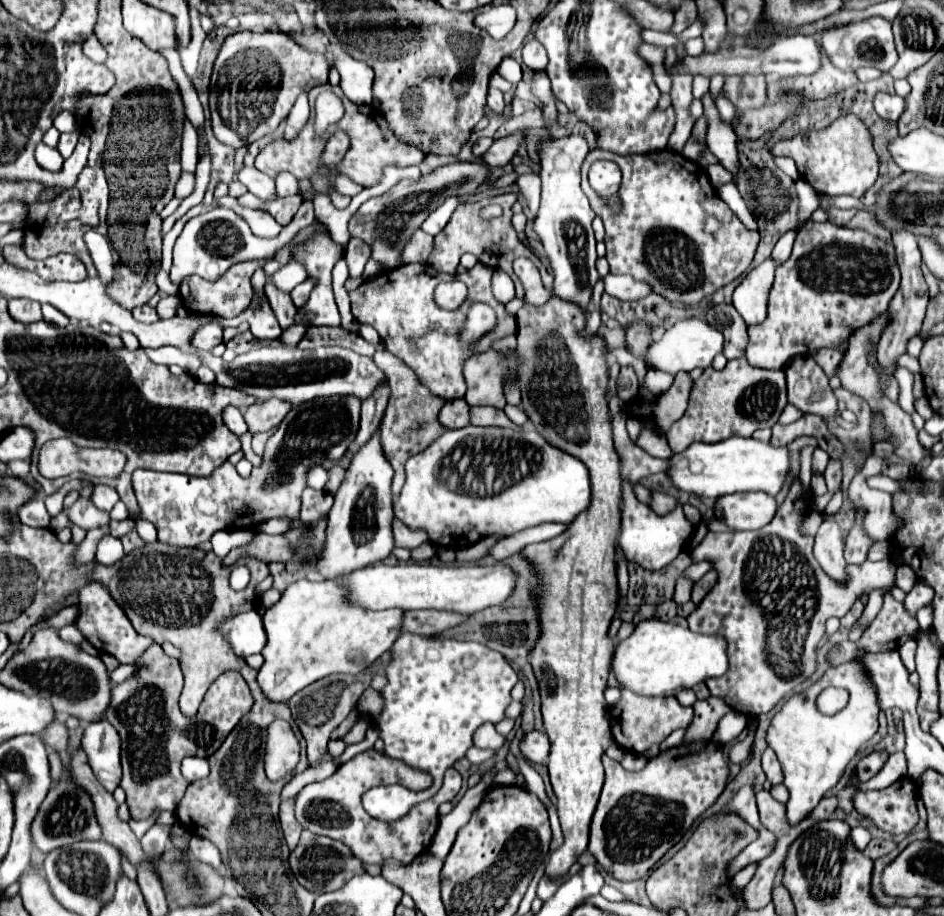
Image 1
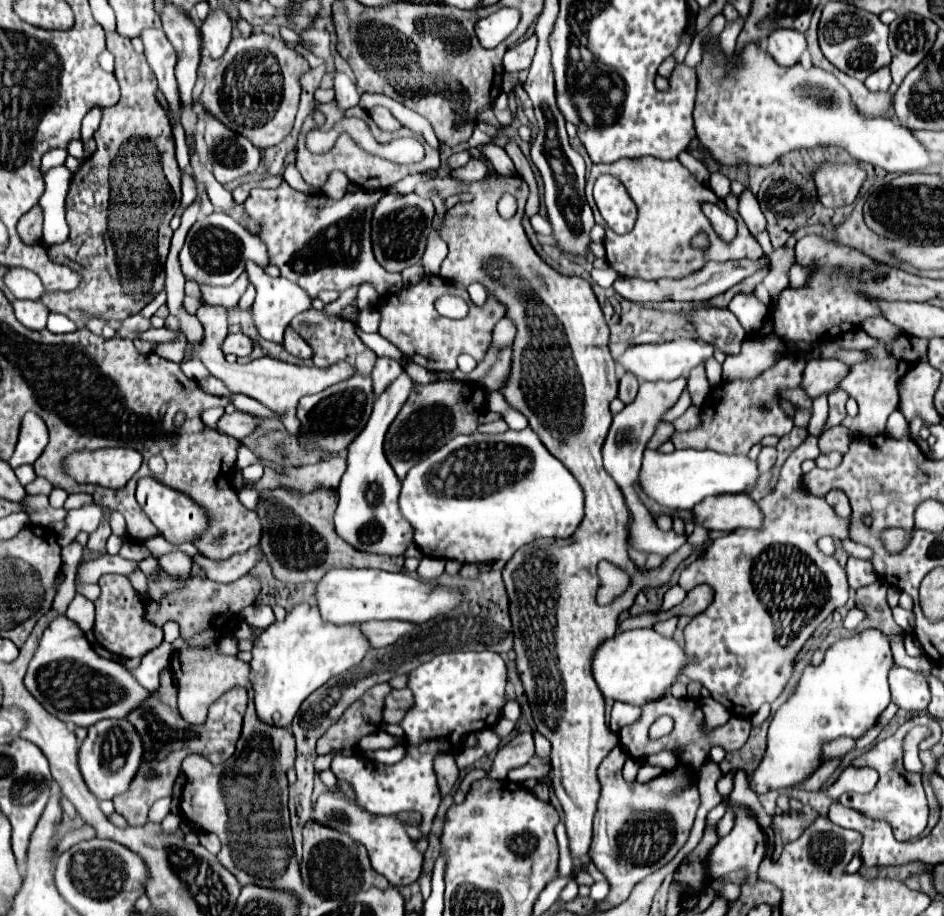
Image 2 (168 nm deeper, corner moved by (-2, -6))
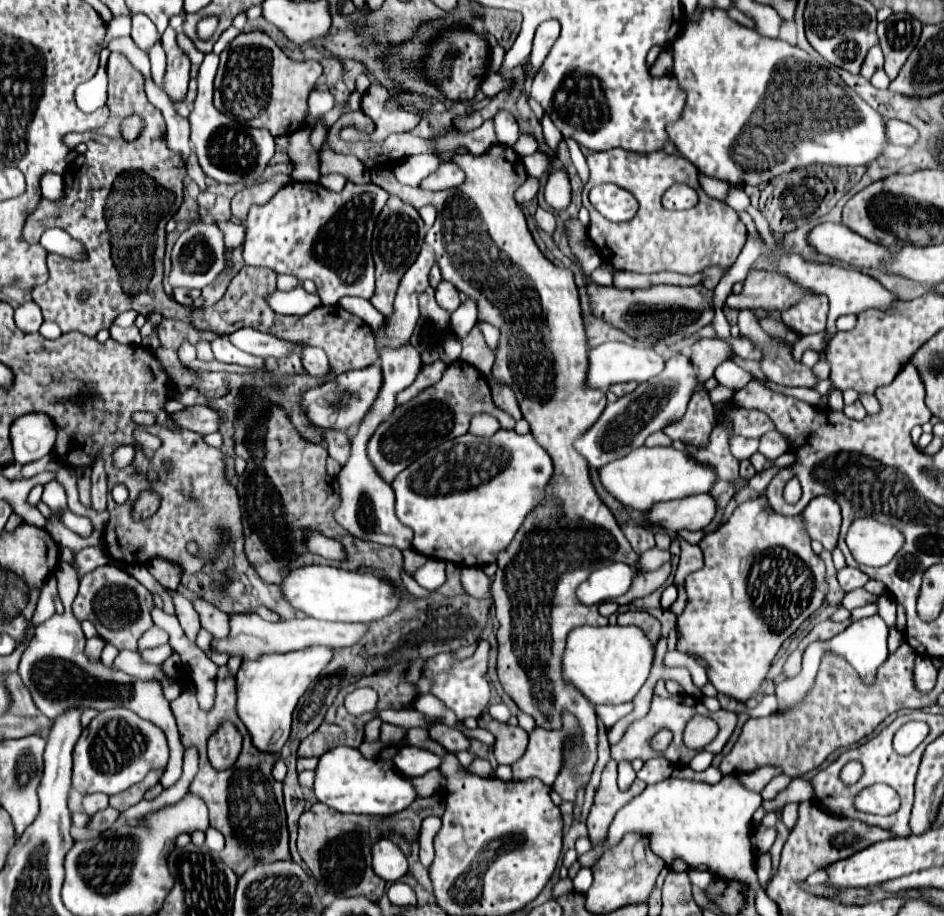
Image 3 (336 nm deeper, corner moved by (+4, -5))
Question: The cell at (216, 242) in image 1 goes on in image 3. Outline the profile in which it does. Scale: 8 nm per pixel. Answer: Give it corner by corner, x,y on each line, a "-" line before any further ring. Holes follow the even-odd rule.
197,221
189,225
177,239
171,251
173,269
169,275
169,283
173,287
187,289
203,289
215,281
215,277
225,269
225,241
223,231
215,221

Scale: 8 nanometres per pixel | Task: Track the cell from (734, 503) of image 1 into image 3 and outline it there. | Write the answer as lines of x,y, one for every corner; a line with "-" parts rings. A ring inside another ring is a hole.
709,493
657,503
649,511
649,521
665,527
667,531
699,531
713,523
717,515
717,503

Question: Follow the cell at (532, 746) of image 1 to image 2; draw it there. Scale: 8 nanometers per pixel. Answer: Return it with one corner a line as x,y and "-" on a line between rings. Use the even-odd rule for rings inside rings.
531,732
517,734
511,742
507,742
505,746
499,748
499,752
493,760
493,768
489,770
489,778
495,778
495,780
507,778
507,772
511,768
525,766
533,754
535,754
533,734

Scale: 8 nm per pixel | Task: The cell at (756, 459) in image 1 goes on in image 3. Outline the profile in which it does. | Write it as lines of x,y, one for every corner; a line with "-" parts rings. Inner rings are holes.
639,447
625,459
617,459
601,467
599,475
601,483
611,495
615,495
615,499
619,499
629,509
639,511
649,511
653,505
663,501
709,493
713,489
713,483
717,483
717,473
713,471
713,467
685,457
683,451
677,451
673,447

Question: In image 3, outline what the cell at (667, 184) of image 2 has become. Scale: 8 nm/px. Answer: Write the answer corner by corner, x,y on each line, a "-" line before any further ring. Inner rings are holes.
609,149
603,153
589,153
587,165
589,181
583,187
583,207
587,207
591,215
587,235
599,247
605,263
609,263
611,267
645,275
661,271
695,275
711,265
721,265
727,269
735,263
745,245
747,229
729,205
709,197
699,187
697,167
693,167
685,157
667,155
663,151
637,155
625,149
-
679,181
691,185
699,193
699,203
697,207
687,211
667,211
661,205
661,197
673,183
-
599,183
615,183
627,189
639,201
637,215
627,223
609,223
607,219
601,219
601,215
587,199
589,189

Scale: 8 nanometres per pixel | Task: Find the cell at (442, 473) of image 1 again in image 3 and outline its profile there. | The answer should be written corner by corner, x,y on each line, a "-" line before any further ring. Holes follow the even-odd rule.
501,429
493,437
475,437
467,433
441,443
401,471
391,487
397,497
395,513
401,523
413,529
413,549
417,553
451,561
459,567
483,567
495,563
497,553
509,547
525,517
547,499
549,479
553,479
553,461
535,437
531,433
519,435
513,429

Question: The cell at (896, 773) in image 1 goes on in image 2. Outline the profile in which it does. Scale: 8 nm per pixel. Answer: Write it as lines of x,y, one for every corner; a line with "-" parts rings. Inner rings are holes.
849,766
849,768
843,770
843,774
837,778
837,782
833,782
831,786
827,786
823,792
831,800
837,800
843,792
859,792
859,794
865,794
865,792
871,792
871,788
875,788
877,780
879,780
879,776
877,776
875,770

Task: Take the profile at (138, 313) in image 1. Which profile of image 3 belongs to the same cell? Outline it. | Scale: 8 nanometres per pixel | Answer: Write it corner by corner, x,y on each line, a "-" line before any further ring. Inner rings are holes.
111,325
111,337
119,343
127,343
127,345
141,345
141,335
139,335
139,329
135,325
131,327
119,327
119,325

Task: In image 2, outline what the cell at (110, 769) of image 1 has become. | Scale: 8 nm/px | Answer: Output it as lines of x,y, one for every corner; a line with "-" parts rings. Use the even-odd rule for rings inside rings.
107,718
89,726
89,734
79,748
79,770
91,794
99,800
113,800
115,796
125,794
141,766
143,752
143,740
127,718

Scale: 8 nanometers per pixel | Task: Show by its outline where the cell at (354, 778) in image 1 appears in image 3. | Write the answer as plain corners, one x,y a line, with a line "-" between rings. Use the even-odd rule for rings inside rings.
381,837
373,845
373,869
387,883
395,883
407,875
409,865
405,853
389,837

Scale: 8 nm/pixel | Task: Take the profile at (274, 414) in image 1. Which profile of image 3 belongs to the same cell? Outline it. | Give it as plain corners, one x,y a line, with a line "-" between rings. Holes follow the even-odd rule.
201,405
187,407
185,411
173,413
171,417
173,417
173,421
175,421
179,427
197,431
197,433
201,433
201,435
219,431
219,421
221,421
221,417
219,417
217,411
213,411
211,407
201,407

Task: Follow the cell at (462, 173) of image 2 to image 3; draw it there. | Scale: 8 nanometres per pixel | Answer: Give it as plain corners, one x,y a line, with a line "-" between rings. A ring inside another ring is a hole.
447,161
433,175
429,175
427,179
421,181
421,189
429,189
429,191
453,189
453,187
459,187
463,183
463,179
465,179
465,171
461,171
461,167
457,167
457,163

